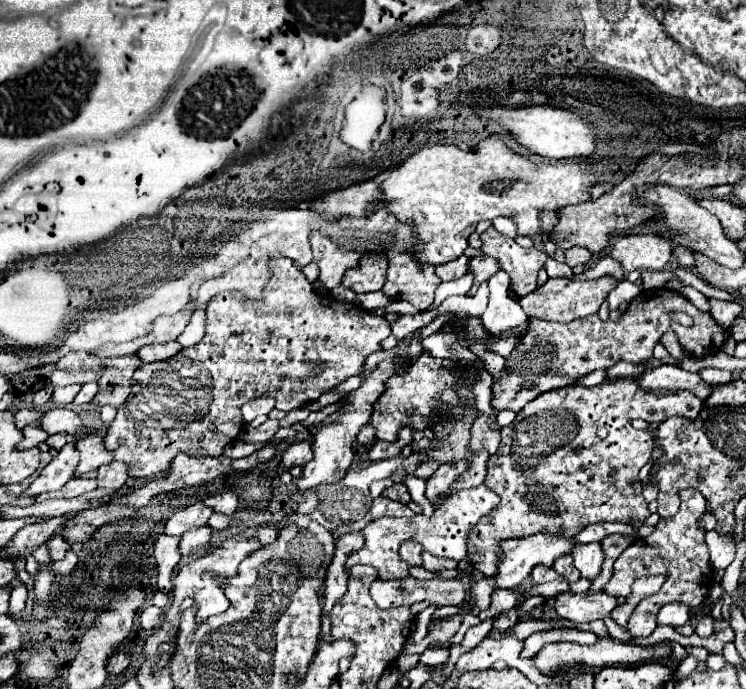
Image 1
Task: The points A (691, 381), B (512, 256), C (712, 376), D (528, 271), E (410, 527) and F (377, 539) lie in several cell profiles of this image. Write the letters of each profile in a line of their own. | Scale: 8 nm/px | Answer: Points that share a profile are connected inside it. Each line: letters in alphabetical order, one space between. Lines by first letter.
A
B D
C
E F

